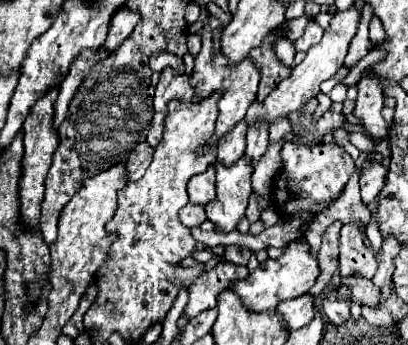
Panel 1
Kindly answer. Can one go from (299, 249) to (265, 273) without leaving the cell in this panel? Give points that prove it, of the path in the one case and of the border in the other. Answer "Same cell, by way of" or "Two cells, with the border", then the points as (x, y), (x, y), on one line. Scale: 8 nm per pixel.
Same cell, by way of (278, 278)

